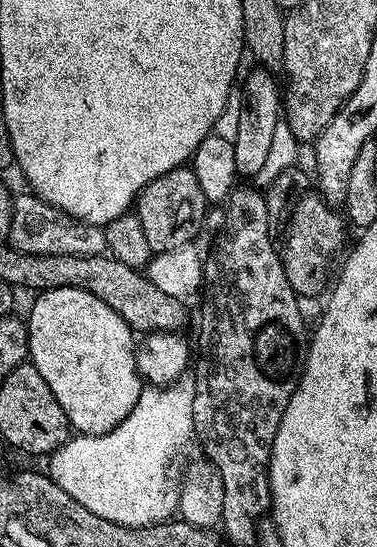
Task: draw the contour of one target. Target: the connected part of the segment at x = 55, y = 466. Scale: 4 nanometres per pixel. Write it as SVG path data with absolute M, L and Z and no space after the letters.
M191 375L179 377L173 384L159 388L144 388L137 399L133 411L113 431L101 435L75 435L50 454L49 476L55 480L81 507L93 515L107 519L126 529L146 529L152 525L162 525L174 518L179 503L179 490L176 482L171 482L171 464L179 457L179 452L192 440L193 395L195 378Z

